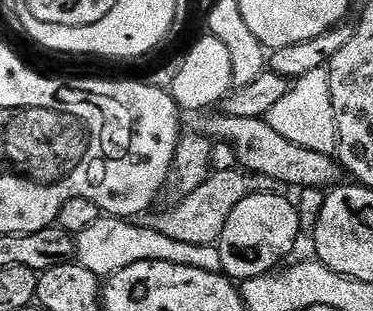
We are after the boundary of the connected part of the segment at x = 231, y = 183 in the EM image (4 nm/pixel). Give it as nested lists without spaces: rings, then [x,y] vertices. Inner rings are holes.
[[[240,167],[229,170],[212,172],[210,178],[205,182],[194,186],[187,197],[183,198],[175,207],[163,213],[148,213],[140,216],[139,224],[143,228],[154,229],[157,233],[162,233],[165,237],[170,237],[173,241],[188,242],[189,245],[211,245],[216,246],[223,238],[225,224],[229,219],[229,214],[247,196],[259,193],[271,193],[274,195],[290,194],[291,188],[285,181],[278,181],[274,177],[266,176],[265,173],[253,173]]]

